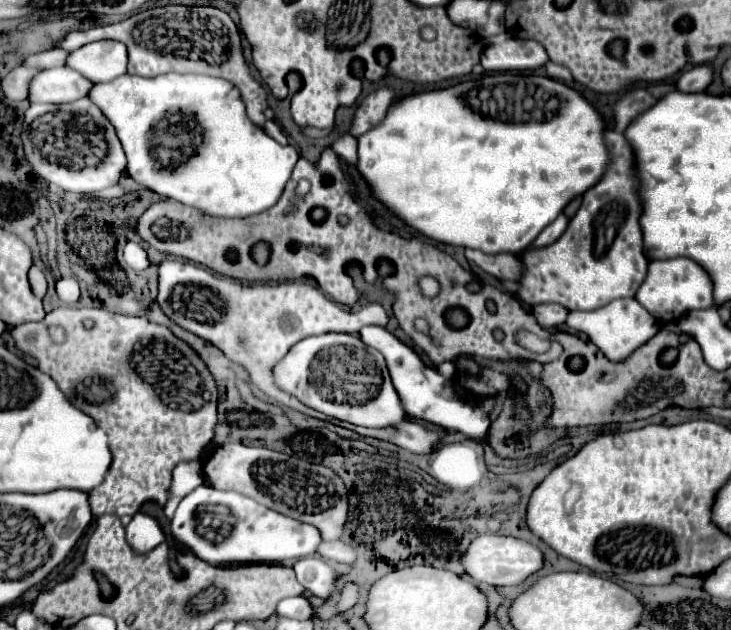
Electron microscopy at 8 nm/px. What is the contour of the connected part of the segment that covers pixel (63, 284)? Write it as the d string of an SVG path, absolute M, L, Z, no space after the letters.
M60 278L56 282L56 294L62 302L66 304L76 304L78 302L78 296L80 296L80 288L78 284L74 282L74 278Z

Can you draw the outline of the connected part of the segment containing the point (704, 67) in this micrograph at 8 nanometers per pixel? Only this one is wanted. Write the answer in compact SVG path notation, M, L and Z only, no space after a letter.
M698 64L682 73L676 87L682 92L706 92L714 80L714 68L710 64Z

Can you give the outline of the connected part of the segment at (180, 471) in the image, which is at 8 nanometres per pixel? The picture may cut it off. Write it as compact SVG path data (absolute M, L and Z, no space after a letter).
M198 458L188 460L188 462L178 462L174 472L172 472L170 496L168 496L168 502L164 506L164 514L168 518L172 518L180 500L186 494L190 494L194 488L198 488L200 484L202 484L202 462Z

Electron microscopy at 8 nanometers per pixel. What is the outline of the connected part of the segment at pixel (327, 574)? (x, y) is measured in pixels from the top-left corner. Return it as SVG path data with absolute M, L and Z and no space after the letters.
M302 558L292 568L296 572L298 582L308 592L312 592L318 598L328 598L330 596L330 592L334 588L336 574L324 560L320 560L320 558Z

